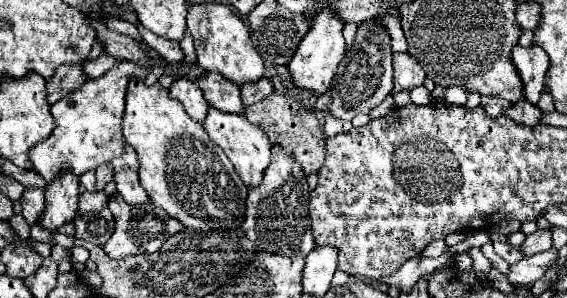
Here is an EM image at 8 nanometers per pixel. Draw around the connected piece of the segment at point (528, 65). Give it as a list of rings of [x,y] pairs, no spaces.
[[[515,46],[511,60],[523,80],[523,96],[527,98],[527,102],[537,104],[541,98],[543,80],[549,68],[547,54],[539,46],[531,46],[531,48]]]

